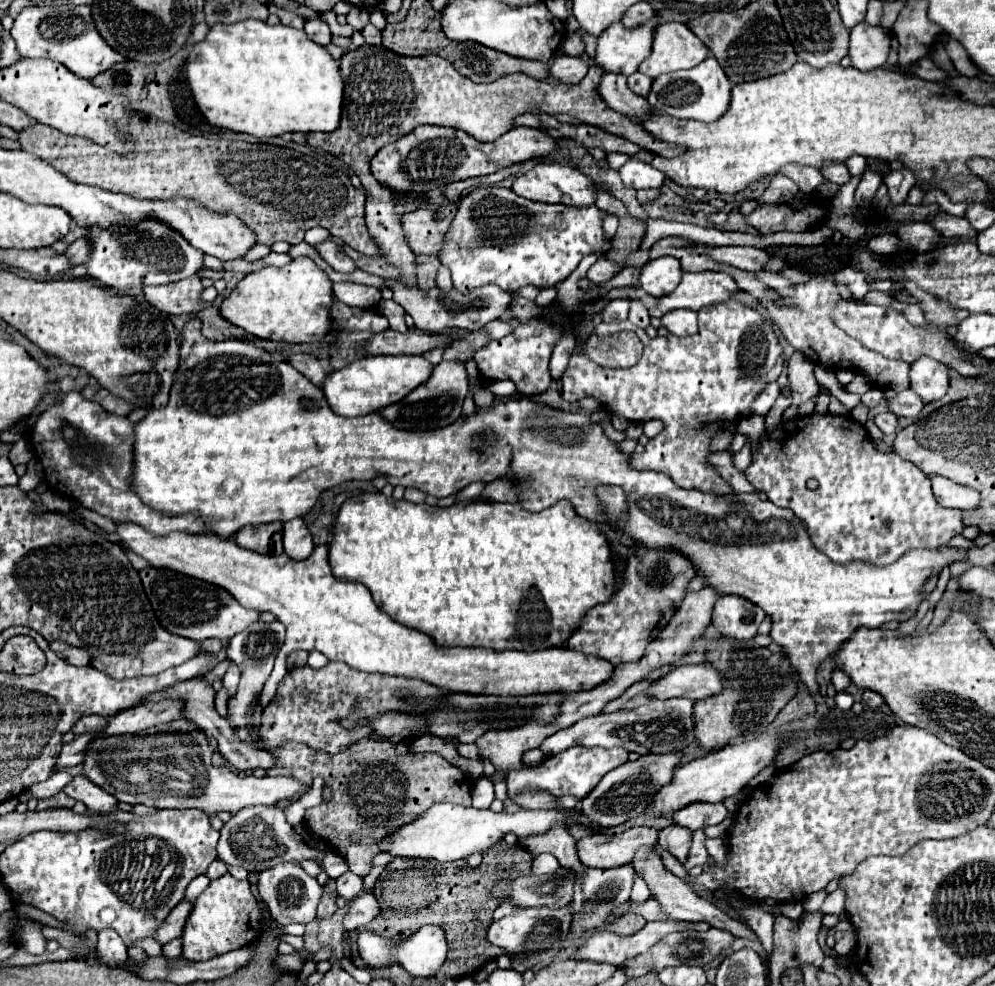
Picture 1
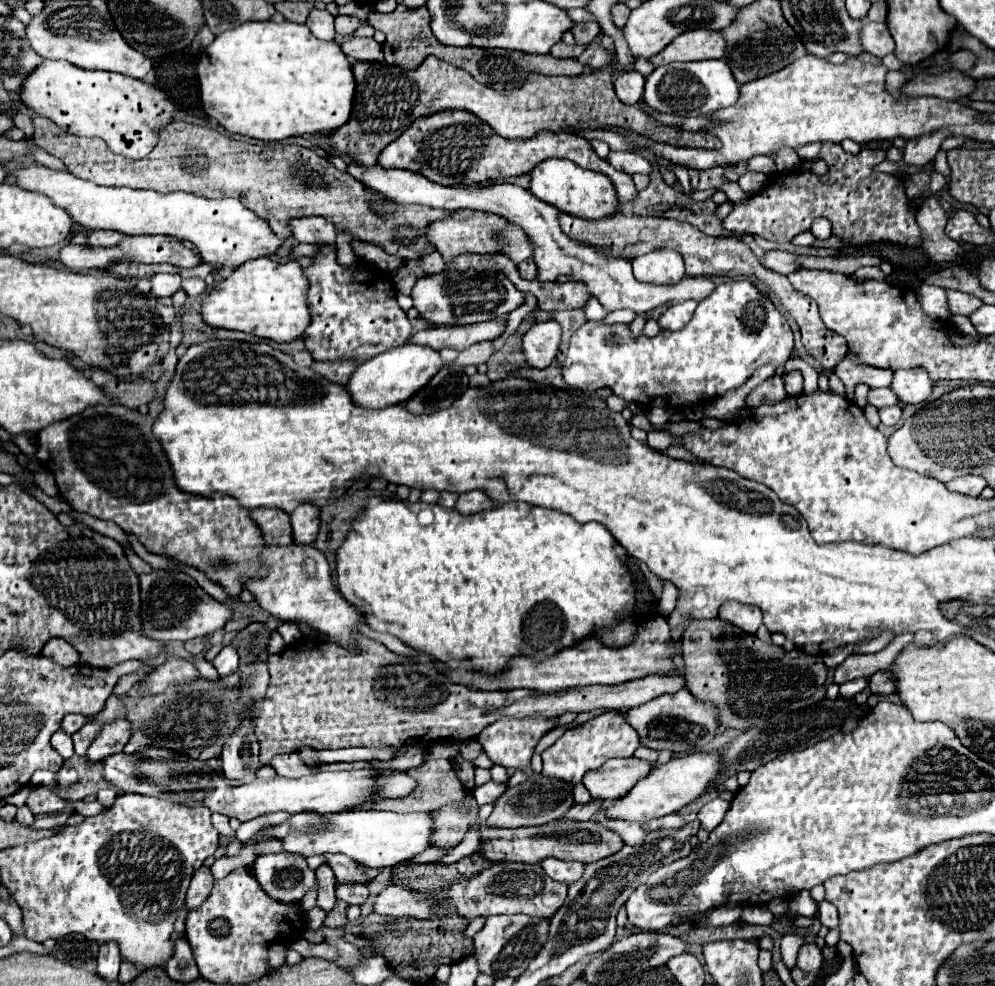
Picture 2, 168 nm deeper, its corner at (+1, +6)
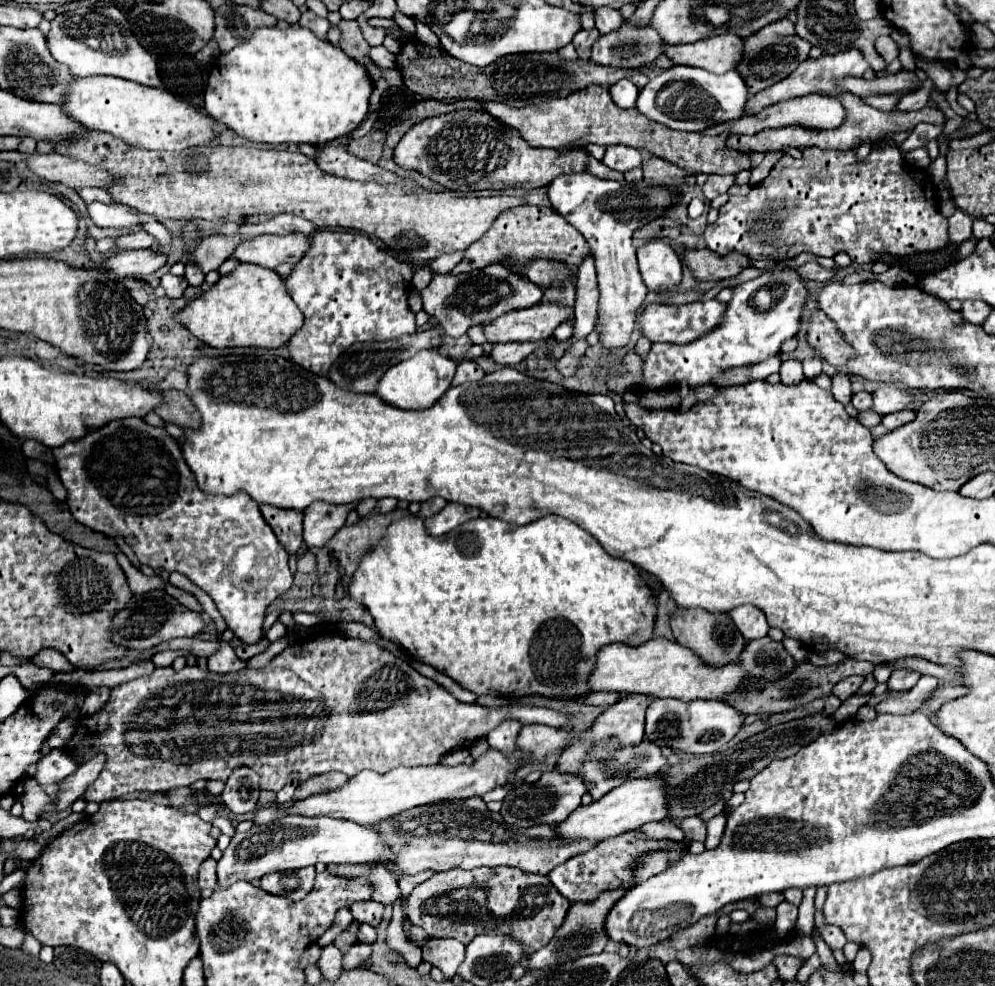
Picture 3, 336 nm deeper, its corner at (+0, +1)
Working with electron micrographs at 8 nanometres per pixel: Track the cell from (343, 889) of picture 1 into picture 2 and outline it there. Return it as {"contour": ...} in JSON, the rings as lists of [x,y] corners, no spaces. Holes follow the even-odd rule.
{"contour":[[[336,884],[336,896],[346,904],[362,904],[368,896],[366,884]]]}

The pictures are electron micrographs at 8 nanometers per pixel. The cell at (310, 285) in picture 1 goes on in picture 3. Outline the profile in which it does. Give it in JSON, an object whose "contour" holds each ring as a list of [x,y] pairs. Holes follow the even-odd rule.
{"contour":[[[239,263],[231,273],[223,275],[201,297],[193,299],[175,321],[187,327],[199,341],[209,347],[283,347],[291,333],[303,325],[303,315],[285,291],[283,277],[273,269]]]}

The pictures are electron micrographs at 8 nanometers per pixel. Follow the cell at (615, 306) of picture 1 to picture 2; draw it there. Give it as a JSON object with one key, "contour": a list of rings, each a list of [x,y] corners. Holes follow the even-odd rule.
{"contour":[[[594,298],[588,300],[584,312],[586,312],[586,318],[588,320],[604,320],[606,314],[608,314],[606,308],[602,308],[602,304],[598,304],[598,300],[594,300]]]}

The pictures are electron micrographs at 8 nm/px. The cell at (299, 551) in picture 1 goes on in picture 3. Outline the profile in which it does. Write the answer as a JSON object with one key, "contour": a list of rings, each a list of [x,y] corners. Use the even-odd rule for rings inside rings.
{"contour":[[[315,501],[311,503],[303,515],[303,539],[309,549],[319,549],[323,547],[343,525],[353,511],[353,503],[343,503],[343,505],[333,505],[327,501]]]}

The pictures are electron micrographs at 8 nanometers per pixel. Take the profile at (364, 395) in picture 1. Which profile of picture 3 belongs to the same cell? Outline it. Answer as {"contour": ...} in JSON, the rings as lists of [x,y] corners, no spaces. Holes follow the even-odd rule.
{"contour":[[[435,349],[419,351],[415,357],[393,365],[383,375],[383,379],[379,381],[379,387],[377,387],[377,395],[381,399],[385,399],[389,405],[399,407],[399,409],[429,409],[451,387],[455,367],[457,367],[457,363],[453,359],[441,355]]]}

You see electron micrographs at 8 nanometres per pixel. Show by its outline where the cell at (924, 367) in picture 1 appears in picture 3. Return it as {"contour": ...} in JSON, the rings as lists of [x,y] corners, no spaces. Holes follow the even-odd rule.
{"contour":[[[881,383],[875,391],[873,391],[873,409],[877,415],[889,415],[895,411],[905,409],[907,405],[913,403],[913,395],[905,389],[899,389],[897,383]]]}

